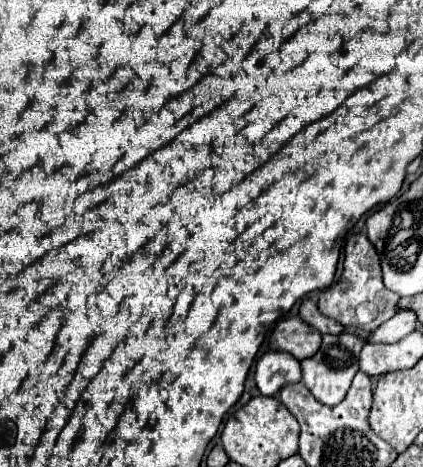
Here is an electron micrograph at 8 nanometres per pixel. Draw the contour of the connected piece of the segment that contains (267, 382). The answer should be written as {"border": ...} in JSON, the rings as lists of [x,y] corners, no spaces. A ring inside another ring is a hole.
{"border":[[[269,350],[257,360],[255,382],[263,396],[273,396],[283,386],[301,382],[299,360],[295,360],[289,352]]]}

